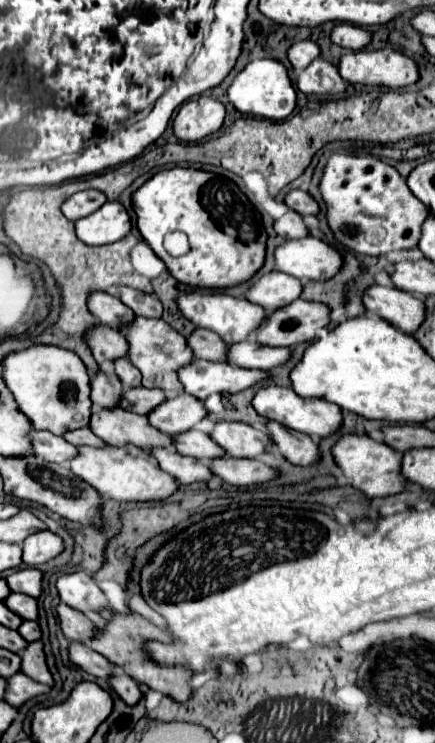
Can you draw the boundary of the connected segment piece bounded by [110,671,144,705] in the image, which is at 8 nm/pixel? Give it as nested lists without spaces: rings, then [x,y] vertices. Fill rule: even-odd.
[[[116,673],[112,679],[110,679],[110,685],[112,685],[112,689],[128,703],[128,705],[136,705],[144,695],[142,695],[142,691],[140,691],[140,687],[138,687],[138,683],[132,679],[132,677],[128,677],[126,673]]]

